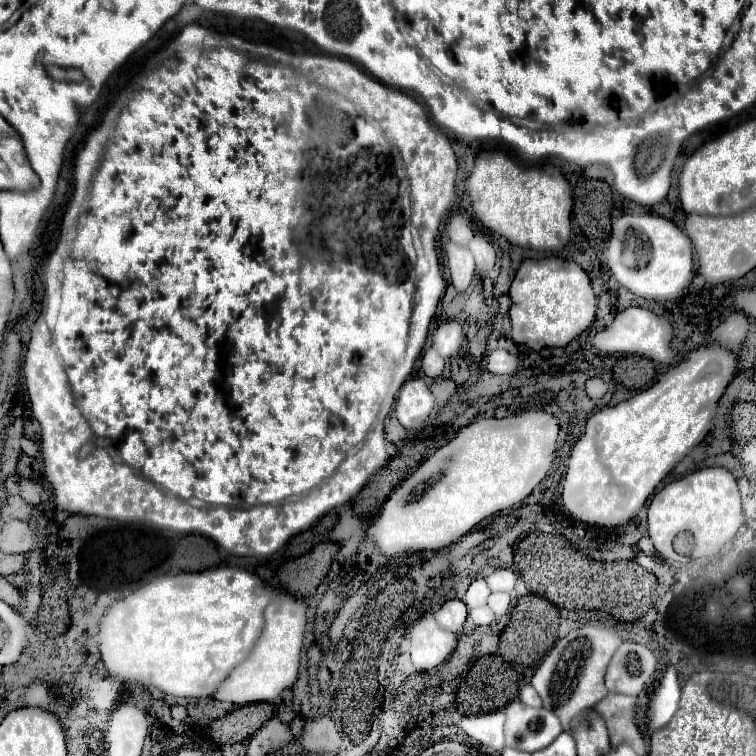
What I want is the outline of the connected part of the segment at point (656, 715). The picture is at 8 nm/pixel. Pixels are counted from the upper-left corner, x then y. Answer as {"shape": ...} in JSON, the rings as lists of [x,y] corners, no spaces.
{"shape":[[[669,665],[659,681],[659,685],[655,687],[655,691],[651,693],[651,699],[647,703],[647,727],[645,733],[655,733],[659,729],[663,729],[671,717],[677,711],[677,703],[679,703],[679,681],[677,681],[677,671],[673,665]]]}

